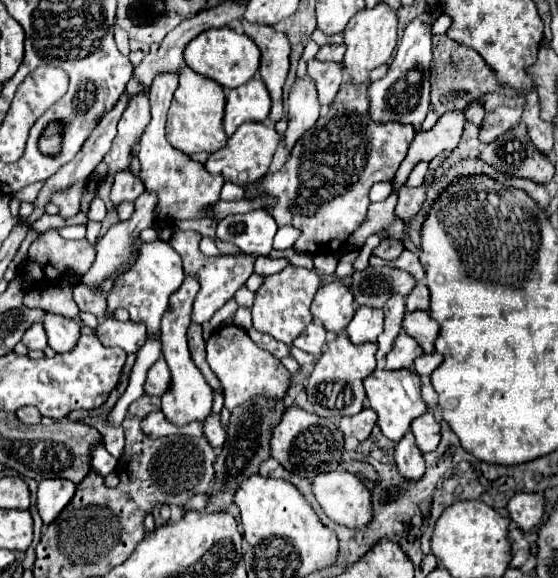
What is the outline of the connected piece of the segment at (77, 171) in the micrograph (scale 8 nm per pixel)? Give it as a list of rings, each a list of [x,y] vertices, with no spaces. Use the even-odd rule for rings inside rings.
[[[123,94],[119,98],[119,102],[115,104],[115,108],[111,112],[107,112],[107,116],[103,116],[103,120],[95,126],[95,130],[91,132],[91,136],[87,138],[87,142],[83,144],[83,148],[79,150],[79,154],[75,156],[75,160],[71,160],[69,164],[61,166],[43,186],[43,190],[39,192],[37,196],[37,202],[35,202],[35,212],[27,218],[29,222],[37,220],[39,216],[43,216],[43,206],[49,202],[49,196],[55,192],[55,190],[65,190],[69,188],[71,184],[79,182],[79,180],[85,180],[89,178],[89,174],[95,170],[95,166],[103,160],[103,156],[109,152],[111,148],[111,142],[117,134],[117,122],[123,114],[123,108],[127,108],[127,102],[129,102],[129,96]]]

